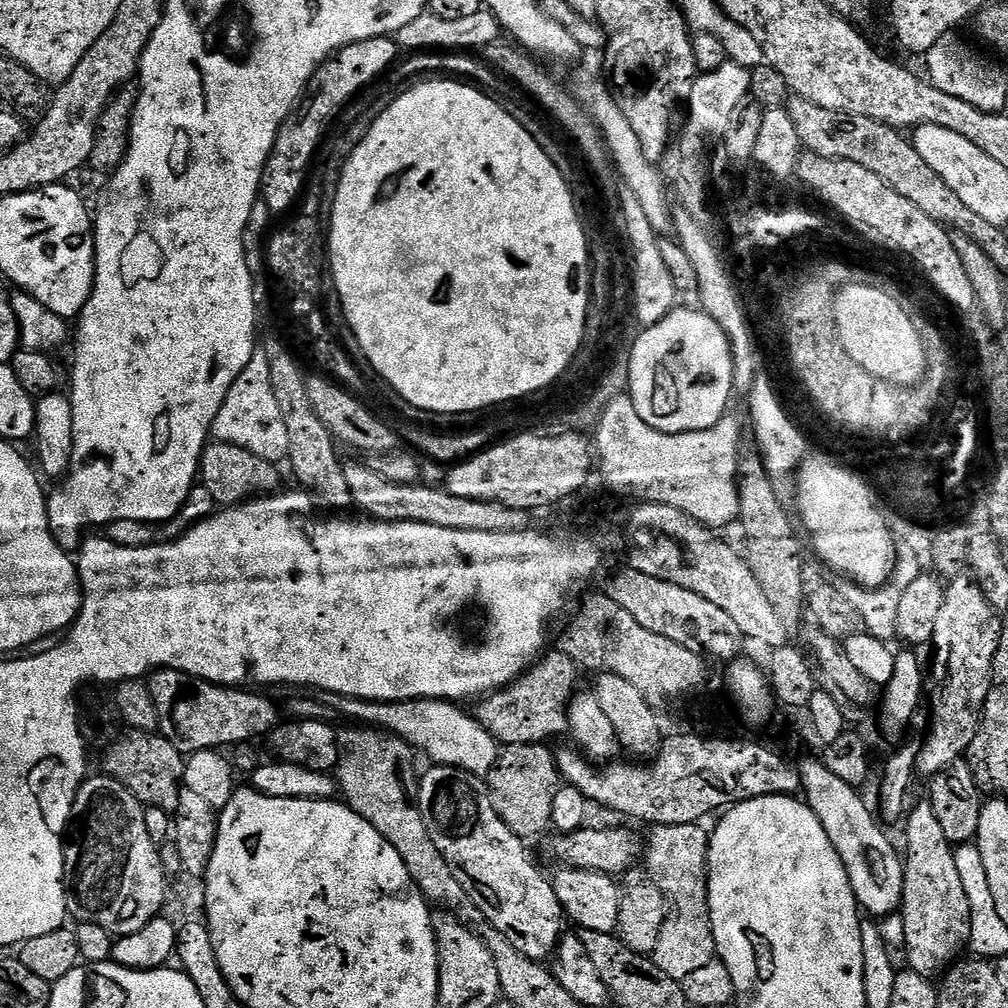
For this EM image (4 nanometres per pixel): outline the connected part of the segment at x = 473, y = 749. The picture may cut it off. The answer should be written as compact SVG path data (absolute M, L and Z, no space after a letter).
M332 696L331 707L336 708L345 716L360 726L371 726L385 732L391 732L393 736L399 736L407 744L411 744L417 753L425 752L432 759L431 763L446 768L461 768L472 772L475 776L484 778L493 766L496 765L498 755L498 742L488 733L485 728L476 721L475 715L463 712L463 707L446 700L359 700L349 696Z

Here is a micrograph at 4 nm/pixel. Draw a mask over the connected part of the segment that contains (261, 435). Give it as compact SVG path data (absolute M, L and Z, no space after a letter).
M257 350L246 370L242 370L234 386L230 386L230 394L226 394L226 402L222 402L218 418L214 418L212 436L221 444L242 446L242 450L250 450L250 454L258 454L258 458L287 461L290 434L286 430L286 418L282 418L282 406L278 406L278 394L274 394L267 351Z

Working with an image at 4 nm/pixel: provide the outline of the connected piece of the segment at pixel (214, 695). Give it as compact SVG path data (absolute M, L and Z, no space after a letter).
M157 668L146 680L150 694L154 694L154 704L158 706L160 718L159 735L164 736L186 758L194 752L212 749L227 749L227 744L239 746L259 741L259 736L267 737L281 723L282 717L276 704L268 696L259 696L256 690L241 690L236 686L211 684L209 680L199 680L185 672L173 668Z

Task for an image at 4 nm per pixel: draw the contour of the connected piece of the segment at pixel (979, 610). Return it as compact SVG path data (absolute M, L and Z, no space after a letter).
M963 574L949 579L944 592L942 611L934 625L934 634L930 645L936 651L936 676L941 680L940 689L936 692L936 705L932 708L932 725L928 728L928 737L920 744L920 753L916 759L915 775L931 778L946 770L954 761L967 753L970 742L980 729L984 715L984 704L992 689L992 663L998 654L1000 645L1001 613L986 598L986 594L976 585L971 575Z

